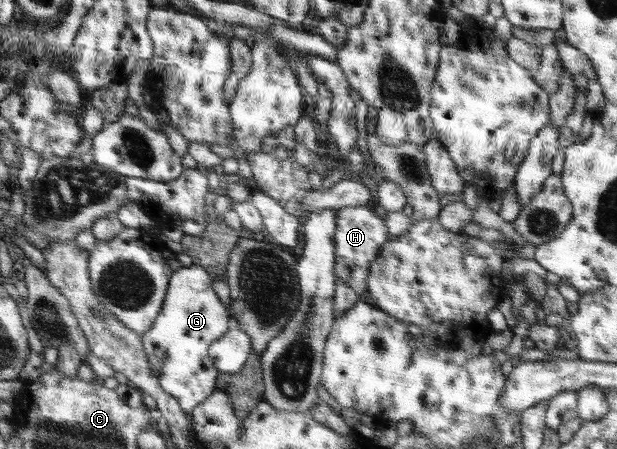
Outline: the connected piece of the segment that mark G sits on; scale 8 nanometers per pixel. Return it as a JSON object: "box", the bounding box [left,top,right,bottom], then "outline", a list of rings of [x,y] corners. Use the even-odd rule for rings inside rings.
{"box":[142,263,231,412],"outline":[[[193,263],[178,268],[169,279],[161,312],[142,335],[149,367],[163,391],[177,400],[182,412],[192,411],[216,390],[219,372],[208,356],[209,346],[231,328],[230,314],[212,287],[213,277]]]}

